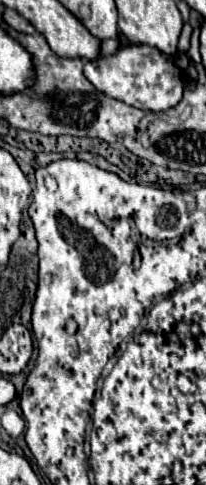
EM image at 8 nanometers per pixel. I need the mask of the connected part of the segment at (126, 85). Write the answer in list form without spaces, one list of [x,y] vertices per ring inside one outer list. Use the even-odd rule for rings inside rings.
[[[119,35],[119,49],[113,55],[85,61],[83,73],[101,93],[137,109],[167,111],[183,99],[185,79],[183,71],[175,65],[175,57],[149,45],[135,45],[123,35]]]

